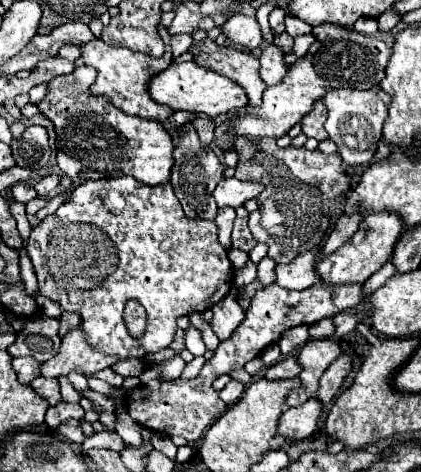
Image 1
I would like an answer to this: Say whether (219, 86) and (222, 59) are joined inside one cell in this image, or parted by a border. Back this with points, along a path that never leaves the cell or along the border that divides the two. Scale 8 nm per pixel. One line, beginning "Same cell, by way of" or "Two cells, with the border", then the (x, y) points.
Two cells, with the border (194, 60), (195, 63), (208, 67), (215, 71), (215, 73), (228, 77), (231, 81), (238, 83), (243, 88), (243, 91), (246, 91), (248, 106)

